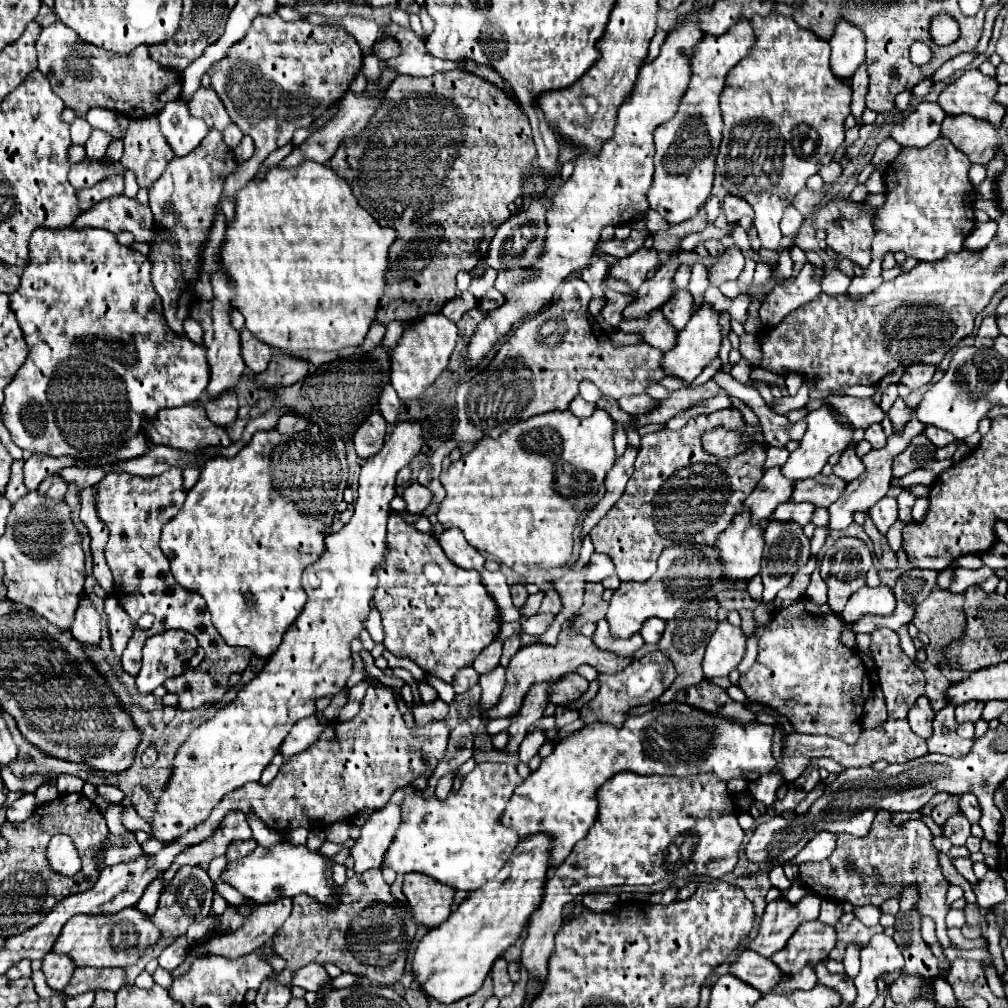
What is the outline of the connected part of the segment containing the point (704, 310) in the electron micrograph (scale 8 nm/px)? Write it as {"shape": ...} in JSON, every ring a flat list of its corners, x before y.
{"shape":[[702,305,694,311,690,321,686,323,684,331,678,333,678,343,672,351,664,353,662,365,668,371,668,375,676,375,684,381,696,379,702,369,718,357,718,351,722,347,722,325,720,325,720,311,716,311,712,305]]}

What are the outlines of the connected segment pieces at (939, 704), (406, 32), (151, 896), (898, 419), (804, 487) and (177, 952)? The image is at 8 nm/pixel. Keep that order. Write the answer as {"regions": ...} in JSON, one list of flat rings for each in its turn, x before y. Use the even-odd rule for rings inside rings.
{"regions":[[[912,640,912,658,914,658,914,660,915,660,916,663,917,663,917,665,920,665,920,667,921,667,921,668,924,670,924,672,925,672,926,684,925,684,925,694,924,694,924,695,927,695,927,696,928,696,928,699,930,699,930,703,932,703,932,707,933,707,933,709,934,709,934,711,935,711,935,713,936,713,936,712,938,712,940,709,942,709,942,707,944,707,944,705,945,705,944,692,946,692,946,690,949,688,949,686,950,686,951,683,950,683,950,681,943,675,942,670,941,670,939,667,937,667,937,666,931,664,928,660,925,660,924,662,917,661,917,660,915,659,915,655,916,655,916,648,915,648,914,643,913,643,913,640]],[[390,23,384,27,384,33,396,37,402,45,400,55,396,59,386,61,386,65,396,69,398,73,426,77,426,75,434,75,438,71,452,71,458,67,456,61,444,61,444,59,438,59,438,57,432,57,430,53,426,53,424,41,410,29,402,29,402,27]],[[160,873,160,877,156,877,156,881,152,881,152,885,148,885,148,889,144,891,144,895,140,897,140,901,136,905,146,915,152,915,156,911,156,907,158,907,158,897,160,897,160,891,162,891,162,885,160,885,162,875,164,873]],[[898,397,896,401,894,401,894,405,892,405,892,409,888,411,888,415,890,415,890,419,892,419,892,425,894,425,894,429,898,431,898,427,902,427,902,423,906,423,910,417,910,409,904,405,904,401,902,401,902,397]],[[818,475,812,479,804,479,804,481,796,481,794,493,790,497,790,501,794,503,814,503,816,507,828,507,832,505,846,489,846,481,840,481,840,477,832,475]],[[178,937,172,945,168,945,168,947,160,953,160,957,158,957,160,967,164,967,164,969,168,969,168,971,174,971,174,969,188,957,188,951,190,951,190,945,188,945,186,937]]]}

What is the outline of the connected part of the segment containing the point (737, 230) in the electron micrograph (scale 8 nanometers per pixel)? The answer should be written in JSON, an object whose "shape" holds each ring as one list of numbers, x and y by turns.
{"shape":[[736,223,736,225,734,225,734,229,732,229,732,239,734,239,734,243,744,251,744,255,754,257,756,261,758,261,758,259,762,259,760,255,756,255,756,253,750,249,750,241,748,241,748,237,746,237,746,231,744,231,744,227,740,227,738,223]]}

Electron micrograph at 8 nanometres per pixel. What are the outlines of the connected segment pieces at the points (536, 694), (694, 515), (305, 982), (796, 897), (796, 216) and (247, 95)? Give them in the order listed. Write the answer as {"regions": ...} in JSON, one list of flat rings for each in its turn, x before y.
{"regions":[[[536,683,532,685,532,689,528,691,526,699,524,699,524,705,520,709,520,713,516,717,512,717,512,725,508,729,510,733,510,741,506,745,508,751,518,751,522,739,526,737,528,729,540,721,544,717,544,709,548,705,548,689,550,685,548,683]],[[722,409,708,415,698,415,690,419,682,429,670,431,660,429,648,435,642,435,640,439,640,451,636,459,636,469,626,485,624,495,620,501,606,513,604,519,592,529,590,537,594,543,594,549,598,553,606,553,612,557,616,565,616,575,622,581,646,581,656,573,656,561,664,547,668,545,684,545,684,543,700,543,700,545,714,545,718,535,728,527,732,517,736,515,736,509,744,503,744,497,752,493,752,489,758,485,760,477,764,475,764,461,766,461,766,447,762,447,756,441,750,441,750,445,734,455,734,457,712,457,712,453,704,453,700,445,700,435,708,429,734,429,744,431,746,423,738,409]],[[310,963,310,965,306,965,306,967,296,971,292,985,298,985,298,987,302,987,306,991,314,991,316,993,320,989,320,985,328,983,328,981,332,981,332,979,326,973,326,969,322,965,318,965,318,963]],[[796,880,792,883,790,891,782,893,782,897,784,897,784,899,788,899,788,901,792,901,792,903,798,903,806,895,806,893,807,890,804,885,802,885,799,880]],[[790,205,786,211,784,211,784,217,780,221,780,229,782,229,782,235,788,237,788,239,794,239,800,225,802,225,804,217,800,217,800,213]],[[276,13,264,17,256,17,252,21,252,27,248,29,246,37,238,41,228,55,212,65,208,75,212,77,212,89,220,95,222,103,226,105,232,121,240,127,244,135,250,135,254,139,256,151,254,155,240,163,236,171,226,179,224,183,224,193,222,197,234,197,236,191,240,191,258,171,260,163,278,147,284,147,290,143,294,129,308,127,318,119,332,103,340,101,344,93,348,91,352,79,360,73,362,69,362,51,352,35,348,35,344,29,332,27,332,25,322,25,316,27,308,21,282,21]]]}

